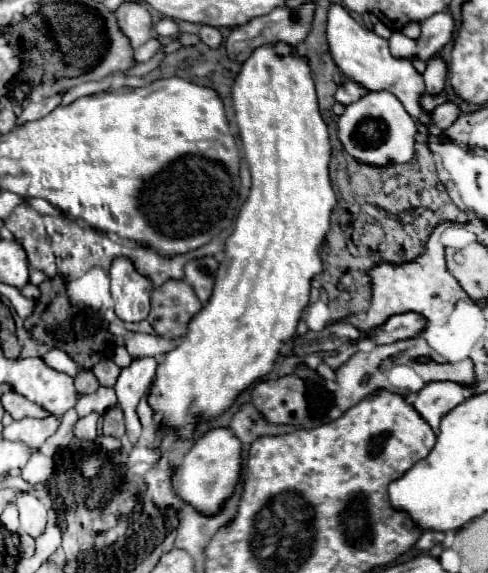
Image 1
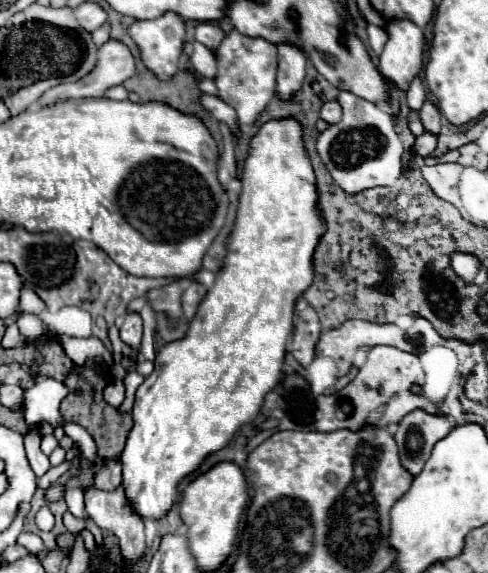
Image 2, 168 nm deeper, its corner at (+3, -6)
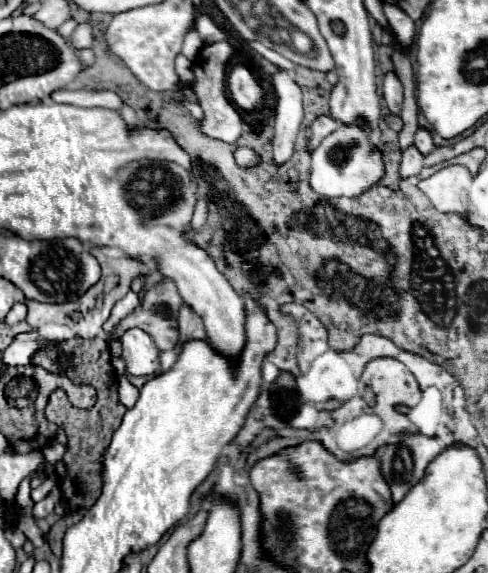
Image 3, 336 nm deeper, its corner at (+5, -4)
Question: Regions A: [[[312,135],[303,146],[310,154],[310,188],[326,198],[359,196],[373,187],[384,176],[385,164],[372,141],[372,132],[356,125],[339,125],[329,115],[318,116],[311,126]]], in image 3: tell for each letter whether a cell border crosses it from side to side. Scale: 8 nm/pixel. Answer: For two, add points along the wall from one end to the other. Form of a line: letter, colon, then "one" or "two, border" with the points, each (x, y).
A: two, border (338, 124), (337, 128), (310, 154)

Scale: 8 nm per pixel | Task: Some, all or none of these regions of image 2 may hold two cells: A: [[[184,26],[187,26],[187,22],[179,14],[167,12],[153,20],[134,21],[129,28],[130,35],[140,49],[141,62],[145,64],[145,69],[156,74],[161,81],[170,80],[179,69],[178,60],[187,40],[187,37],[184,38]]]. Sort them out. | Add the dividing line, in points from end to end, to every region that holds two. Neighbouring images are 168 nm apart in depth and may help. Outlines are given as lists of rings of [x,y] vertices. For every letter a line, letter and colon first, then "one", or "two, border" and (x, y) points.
A: one

